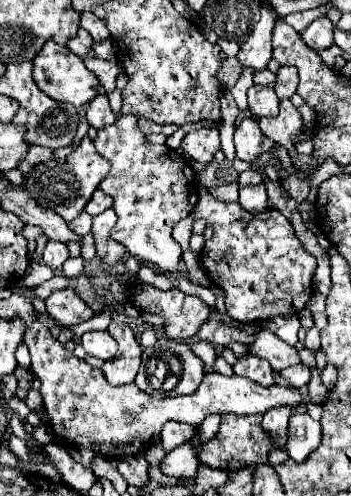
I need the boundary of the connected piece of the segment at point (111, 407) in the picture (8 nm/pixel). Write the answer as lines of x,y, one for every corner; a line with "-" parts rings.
34,322
26,328
26,336
24,342
30,350
32,356
32,366
30,372
34,376
38,376
42,380
40,392
44,396
44,410
50,418
50,427
54,436
58,438
68,438
68,444
82,444
92,448
96,454
108,456
108,458
118,458
124,454
138,454
146,448
146,444
152,440
152,436
158,436
162,426
170,420
174,422
184,422
184,424
192,424
192,426
200,426
202,420
210,414
264,414
270,408
276,406
300,406
300,404
326,404
328,396
318,396
312,398
310,394
304,398
296,388
288,388
282,384
274,384
270,388
258,386
256,382
250,382
250,378
242,378
242,376
222,376
222,374
206,374
202,384
198,386
198,390
190,396
178,396
178,398
164,398
164,400
156,400
152,396
148,396
146,392
142,392
136,384
128,384
128,386
110,386
104,378
104,372
100,368
92,368
90,364
86,364
84,360
76,358
72,354
72,350
66,350
64,344
60,344
50,330
40,324

